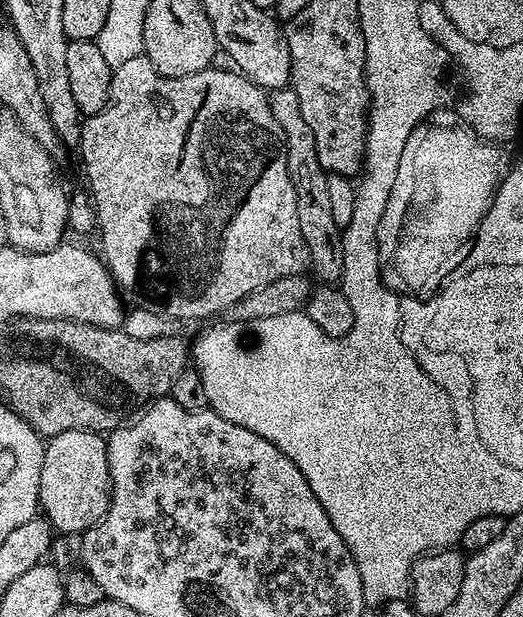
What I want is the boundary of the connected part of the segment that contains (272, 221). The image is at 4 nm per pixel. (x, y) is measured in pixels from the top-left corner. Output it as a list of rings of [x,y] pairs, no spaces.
[[[143,54],[128,59],[123,65],[113,70],[107,106],[103,110],[99,110],[99,114],[84,117],[83,123],[81,124],[79,151],[81,151],[81,164],[85,167],[85,180],[89,183],[87,192],[93,201],[95,228],[98,233],[101,231],[100,255],[103,257],[105,265],[109,268],[109,273],[113,275],[113,279],[116,280],[117,287],[122,293],[128,294],[128,292],[130,292],[147,311],[154,312],[157,316],[170,316],[173,320],[201,320],[204,316],[215,315],[216,312],[217,315],[223,314],[231,306],[235,306],[235,302],[247,298],[247,294],[251,294],[263,286],[271,286],[271,282],[279,282],[279,278],[302,275],[302,273],[310,267],[309,251],[303,242],[303,230],[299,230],[299,210],[297,209],[297,199],[295,198],[293,176],[287,170],[285,135],[279,126],[279,122],[275,122],[275,114],[271,114],[271,106],[269,105],[266,89],[260,88],[257,84],[252,84],[246,76],[241,75],[241,73],[236,70],[230,70],[228,67],[226,67],[227,69],[217,67],[218,66],[210,66],[199,70],[199,74],[187,74],[183,78],[171,78],[170,76],[160,76],[155,70],[155,66],[151,66],[151,62]]]

